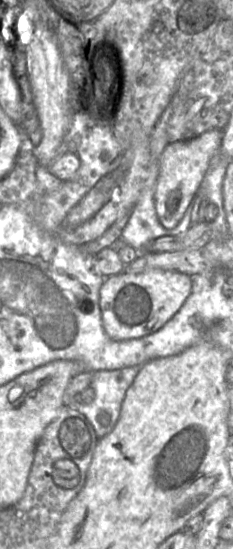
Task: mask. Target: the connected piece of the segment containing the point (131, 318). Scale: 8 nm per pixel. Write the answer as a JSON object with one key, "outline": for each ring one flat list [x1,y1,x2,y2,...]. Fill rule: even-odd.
{"outline":[[150,269,132,274,121,272,105,278,100,289,103,327,113,340,140,338,161,329,182,307,192,290,188,274]]}

